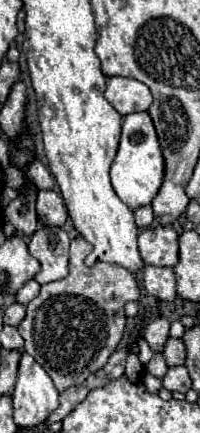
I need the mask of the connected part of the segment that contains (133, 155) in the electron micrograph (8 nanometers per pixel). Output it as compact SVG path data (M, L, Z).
M133 112L123 118L123 130L121 130L121 144L115 156L115 162L111 166L111 184L117 192L117 196L135 210L137 206L151 204L157 190L163 182L163 156L161 146L157 142L157 134L153 130L153 122L147 112Z

